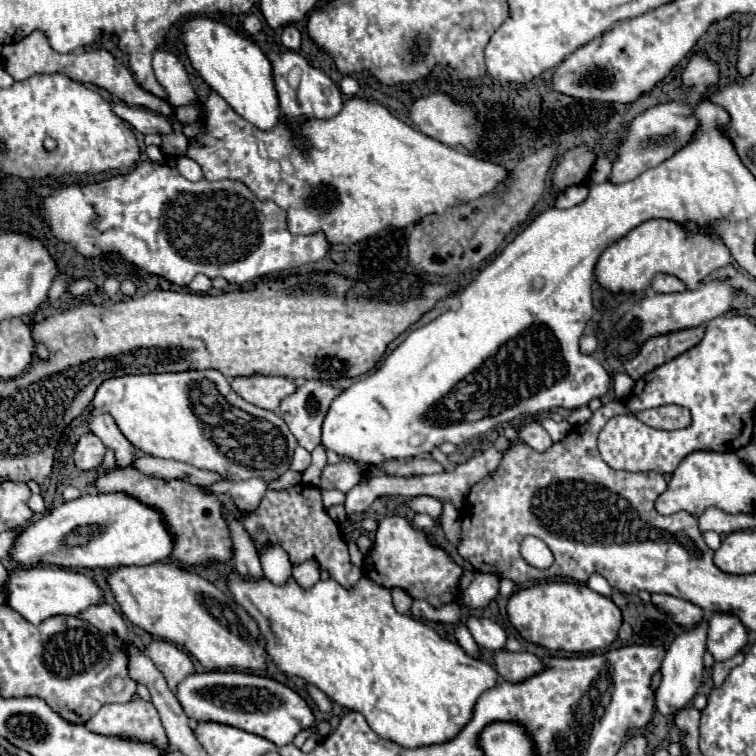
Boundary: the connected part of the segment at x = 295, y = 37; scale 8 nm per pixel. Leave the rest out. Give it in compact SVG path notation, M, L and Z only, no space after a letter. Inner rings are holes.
M293 24L285 26L283 36L281 36L281 42L283 42L283 46L289 48L289 50L299 50L299 44L301 44L301 34L299 34L299 30L297 30Z

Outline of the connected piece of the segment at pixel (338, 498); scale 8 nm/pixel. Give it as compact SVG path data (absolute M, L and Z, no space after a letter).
M323 490L323 504L325 504L325 508L331 508L331 506L337 506L337 504L343 504L343 502L345 502L345 494L343 492Z

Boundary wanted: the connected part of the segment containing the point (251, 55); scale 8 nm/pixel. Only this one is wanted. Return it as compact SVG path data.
M193 18L185 22L179 32L191 66L203 76L209 88L227 100L227 104L237 114L261 130L271 130L279 122L281 110L273 84L271 64L253 40L243 38L227 24L215 22L211 18Z

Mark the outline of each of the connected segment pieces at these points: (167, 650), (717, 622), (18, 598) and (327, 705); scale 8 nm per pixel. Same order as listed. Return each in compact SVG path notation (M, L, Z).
M153 640L145 650L143 650L153 662L155 666L163 672L163 676L167 678L169 688L175 692L177 684L193 674L193 662L187 656L185 650L181 650L179 646L165 642L165 640Z
M713 614L707 632L707 650L713 654L715 662L731 660L737 652L747 646L747 628L737 616Z
M15 568L9 582L9 606L17 610L21 616L25 616L31 624L39 624L45 618L57 616L57 614L69 614L79 616L79 612L87 610L91 604L103 602L103 590L85 574L71 572L63 568Z
M309 684L307 686L307 692L309 692L309 696L313 698L313 702L317 704L317 708L321 710L321 712L325 712L325 714L329 714L331 710L333 710L333 704L331 704L331 700L317 688L317 686L313 686L313 684Z

